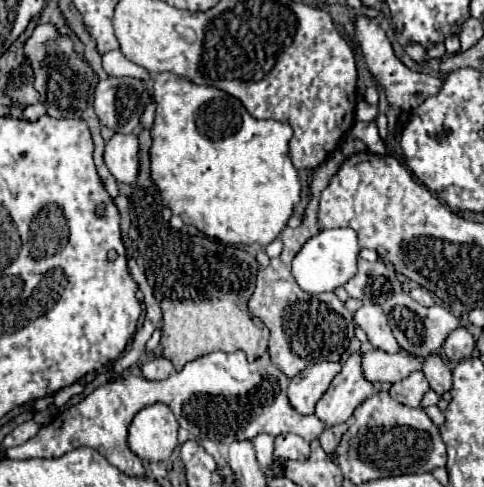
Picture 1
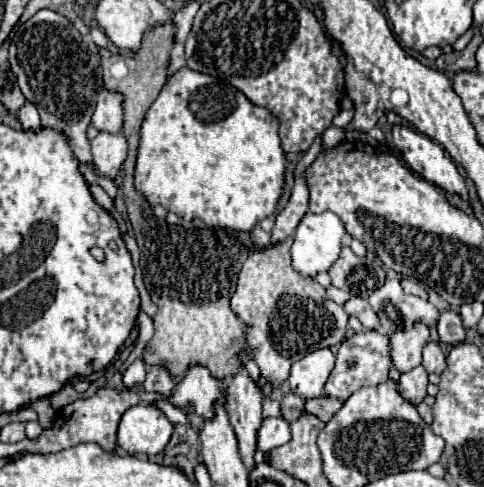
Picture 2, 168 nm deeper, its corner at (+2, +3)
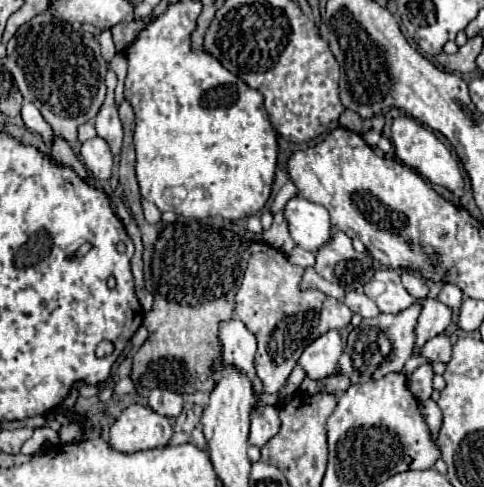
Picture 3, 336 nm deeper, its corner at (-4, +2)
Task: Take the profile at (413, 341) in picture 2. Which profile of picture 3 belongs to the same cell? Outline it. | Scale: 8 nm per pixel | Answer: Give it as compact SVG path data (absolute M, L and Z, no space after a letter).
M426 299L426 305L418 317L418 329L416 329L416 347L422 349L422 345L430 339L436 337L438 333L444 333L446 327L452 323L452 309L446 307L444 303L440 303L438 299Z

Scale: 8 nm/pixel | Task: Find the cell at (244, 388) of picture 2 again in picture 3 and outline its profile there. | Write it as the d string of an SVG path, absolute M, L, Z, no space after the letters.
M232 317L230 321L220 323L218 339L222 345L222 357L230 361L230 365L238 365L250 381L254 381L254 389L262 391L262 381L258 381L254 373L254 353L256 353L256 337L254 333L238 319Z

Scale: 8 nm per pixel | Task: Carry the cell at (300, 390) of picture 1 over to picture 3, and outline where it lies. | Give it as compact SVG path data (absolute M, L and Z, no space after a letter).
M330 329L318 339L314 339L300 355L300 365L312 379L322 379L338 369L338 359L342 355L342 339L338 329Z

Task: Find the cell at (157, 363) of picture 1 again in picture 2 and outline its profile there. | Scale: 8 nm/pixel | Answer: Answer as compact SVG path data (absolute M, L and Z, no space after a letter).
M150 366L142 386L146 390L152 390L152 392L172 392L174 380L172 380L170 372L164 366Z

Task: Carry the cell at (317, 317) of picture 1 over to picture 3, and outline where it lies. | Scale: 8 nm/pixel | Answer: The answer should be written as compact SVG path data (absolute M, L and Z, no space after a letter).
M266 243L250 245L248 267L236 293L236 315L246 321L246 327L258 339L254 365L266 393L278 393L280 387L284 387L302 349L314 341L314 337L320 337L326 329L342 329L350 325L352 311L342 301L316 289L302 291L300 279L302 267L288 263L278 249Z

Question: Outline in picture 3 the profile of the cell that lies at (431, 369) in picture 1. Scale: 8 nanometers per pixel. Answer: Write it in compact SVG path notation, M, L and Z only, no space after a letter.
M446 333L436 335L434 339L428 339L422 347L422 355L432 359L432 361L442 361L448 363L452 357L452 341Z

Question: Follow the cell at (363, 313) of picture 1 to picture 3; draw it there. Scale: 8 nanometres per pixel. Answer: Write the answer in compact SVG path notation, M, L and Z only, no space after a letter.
M348 291L342 301L352 309L352 313L358 313L362 317L376 317L380 313L374 301L370 301L362 291Z

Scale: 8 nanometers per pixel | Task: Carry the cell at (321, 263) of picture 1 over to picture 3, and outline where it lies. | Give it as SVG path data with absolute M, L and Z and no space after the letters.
M296 195L284 205L284 219L296 245L306 251L314 253L330 239L330 215L318 203Z

